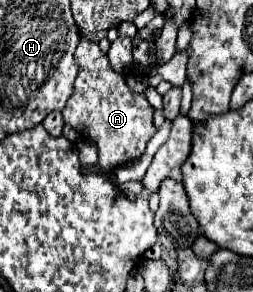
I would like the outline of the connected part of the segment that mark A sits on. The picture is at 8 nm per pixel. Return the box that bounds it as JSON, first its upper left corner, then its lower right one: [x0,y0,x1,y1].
[63,39,155,171]

